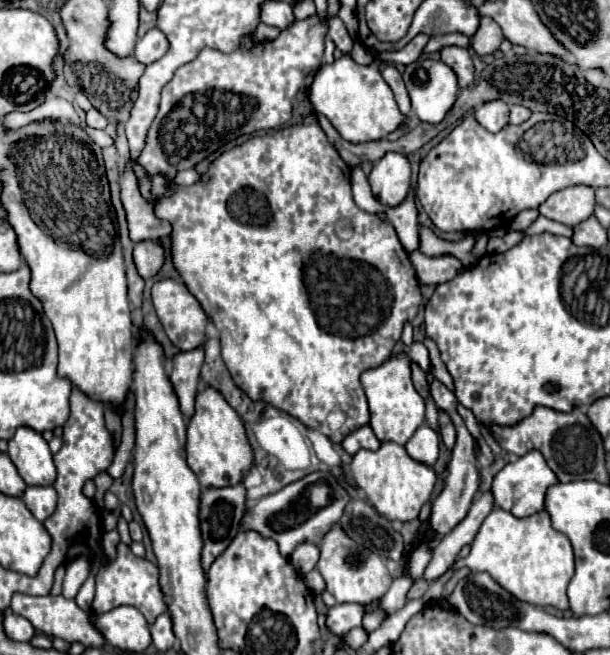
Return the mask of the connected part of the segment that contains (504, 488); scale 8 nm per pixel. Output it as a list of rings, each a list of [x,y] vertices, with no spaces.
[[[529,451],[527,455],[515,459],[513,463],[507,463],[493,479],[491,493],[495,497],[495,505],[509,511],[515,517],[529,517],[533,513],[539,513],[545,509],[545,493],[551,485],[559,483],[557,475],[549,465],[545,463],[543,455],[539,451]]]

